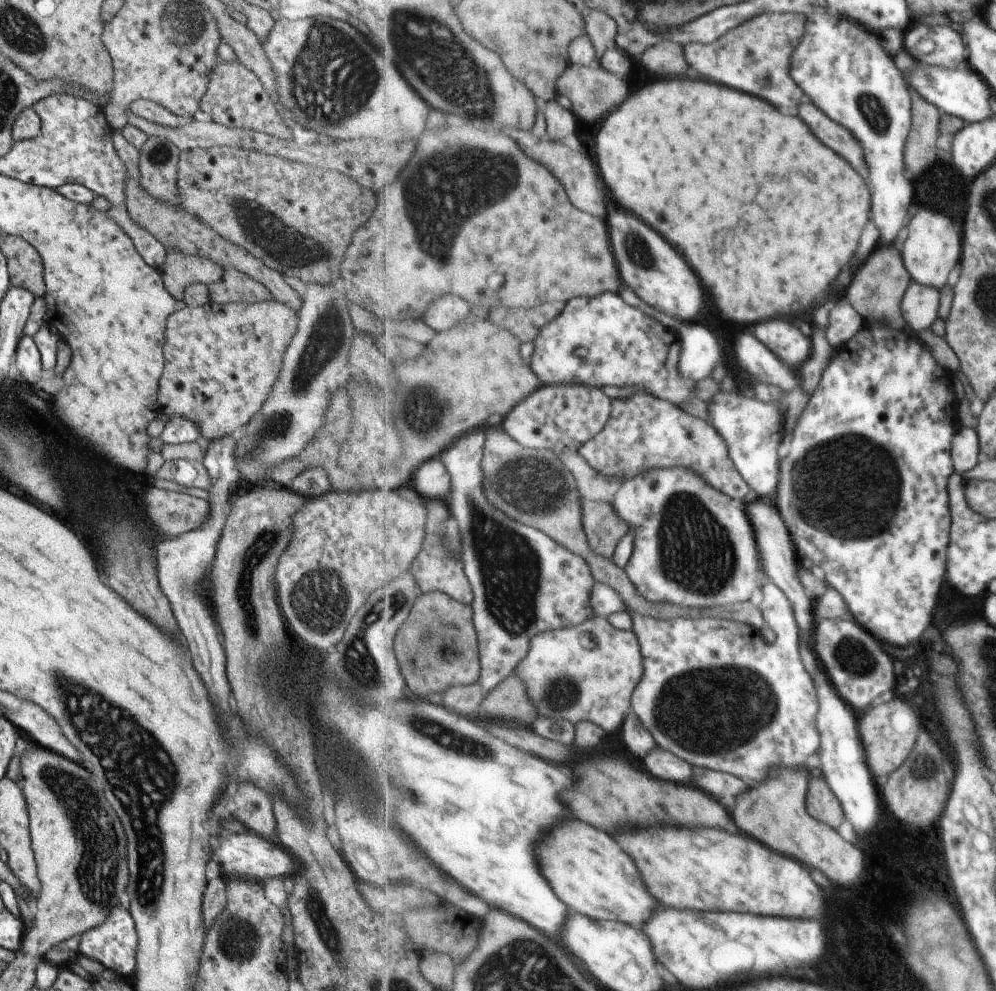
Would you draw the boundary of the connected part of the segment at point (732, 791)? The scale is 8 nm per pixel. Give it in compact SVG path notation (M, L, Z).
M698 766L693 767L695 776L693 782L703 788L705 792L713 794L723 806L733 806L735 804L735 796L739 796L741 792L745 792L749 787L747 783L738 776L727 774L723 771L707 770Z

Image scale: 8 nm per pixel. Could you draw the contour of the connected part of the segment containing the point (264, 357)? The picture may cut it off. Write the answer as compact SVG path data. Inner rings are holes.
M271 296L254 303L207 302L198 307L180 304L167 317L164 330L164 367L157 389L161 412L167 417L179 415L191 419L200 430L198 443L203 450L213 437L230 435L236 427L247 424L276 384L284 352L295 334L297 323L296 312Z

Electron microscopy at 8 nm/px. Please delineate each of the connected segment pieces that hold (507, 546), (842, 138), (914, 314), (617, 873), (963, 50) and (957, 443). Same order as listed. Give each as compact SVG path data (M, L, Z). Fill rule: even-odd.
M482 431L466 434L448 446L440 458L451 475L452 491L448 496L448 505L451 517L457 521L462 540L461 557L474 590L472 607L481 641L482 672L479 682L484 686L487 698L497 685L515 672L529 654L532 641L538 634L583 625L597 616L592 605L592 590L597 580L592 567L580 554L565 548L542 530L516 521L489 500L484 487L486 474L482 462L485 441L486 436Z
M805 102L805 106L801 106L799 112L801 118L805 118L805 122L809 122L813 126L813 132L833 150L837 150L843 158L847 158L849 162L853 162L853 166L857 170L867 170L868 162L864 153L863 145L859 139L840 122L833 120L831 117L825 116L823 110L819 110L815 104Z
M912 280L901 304L905 320L913 328L913 332L926 331L937 320L941 294L933 285L924 285Z
M569 816L537 846L536 860L544 877L571 910L594 920L621 921L642 928L661 904L645 888L635 862L621 848L607 832Z
M912 22L905 48L917 61L948 69L967 64L969 48L957 30L946 25L919 25Z
M959 427L952 442L952 459L957 473L963 474L979 464L980 438L973 427Z

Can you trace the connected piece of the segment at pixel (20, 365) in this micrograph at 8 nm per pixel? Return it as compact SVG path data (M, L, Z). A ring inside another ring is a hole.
M22 334L14 352L13 376L19 381L35 384L41 369L40 354L32 337Z

